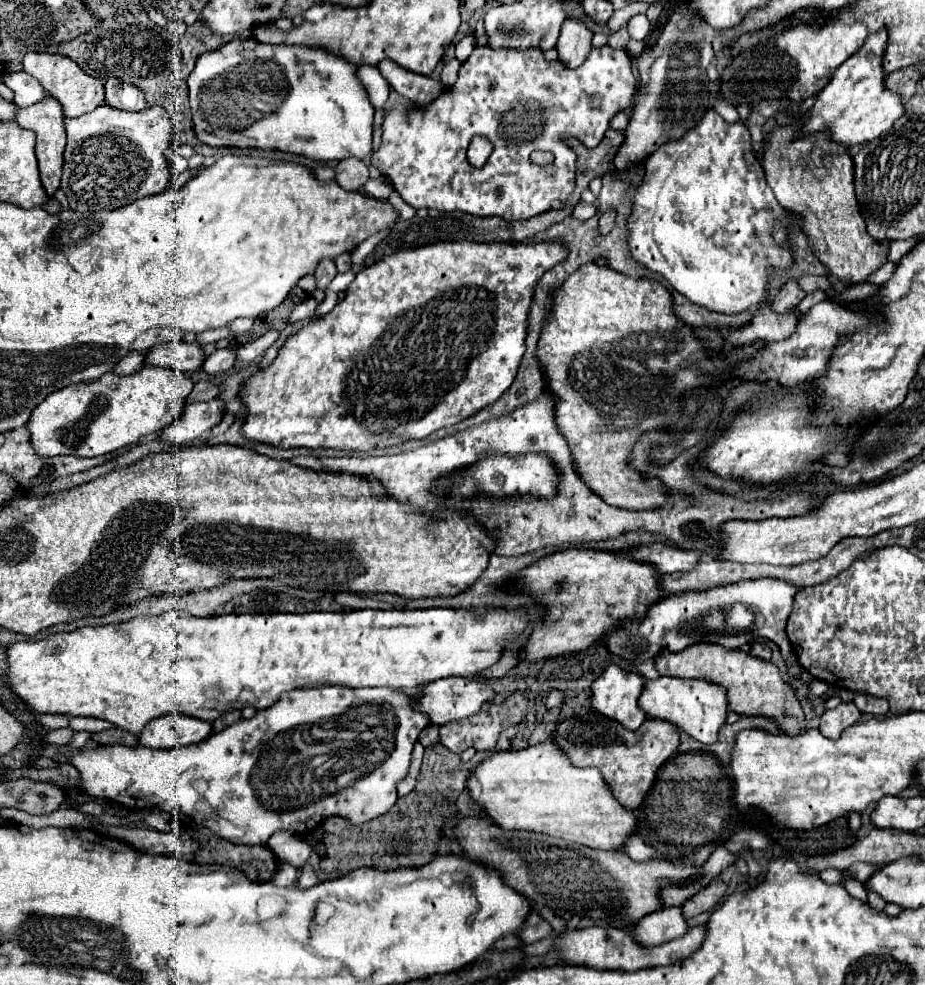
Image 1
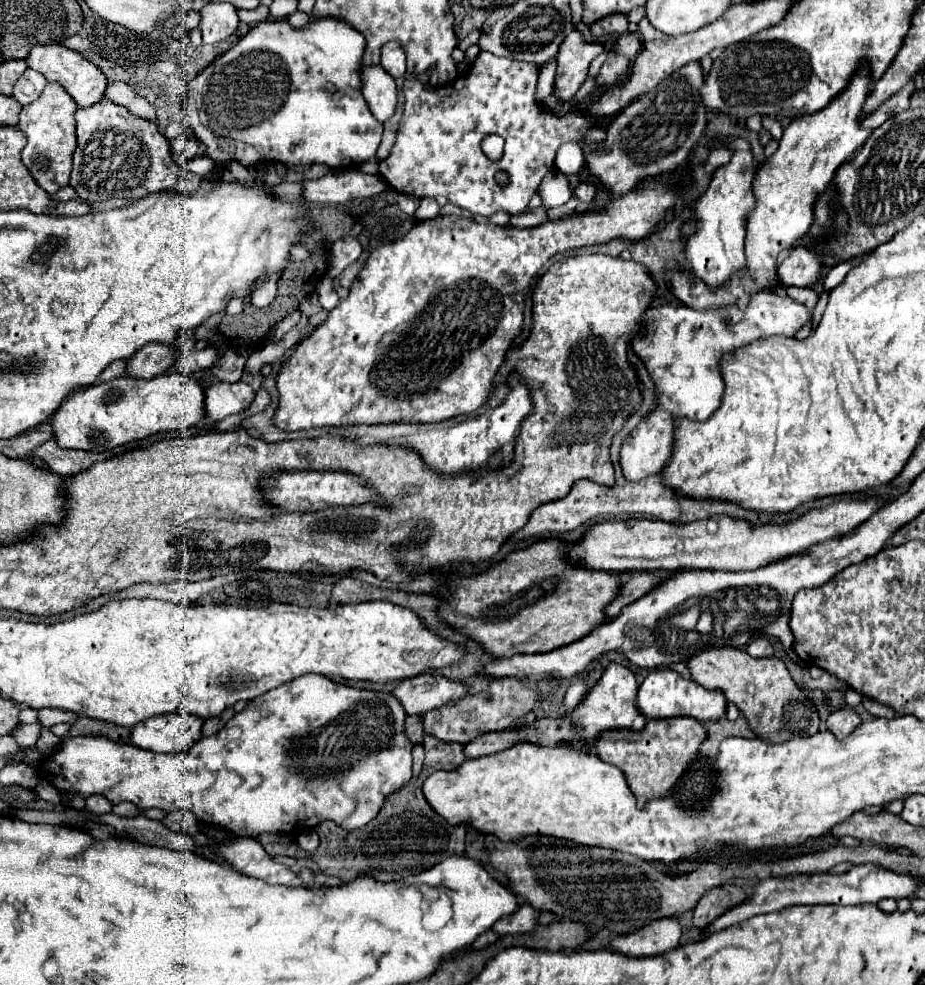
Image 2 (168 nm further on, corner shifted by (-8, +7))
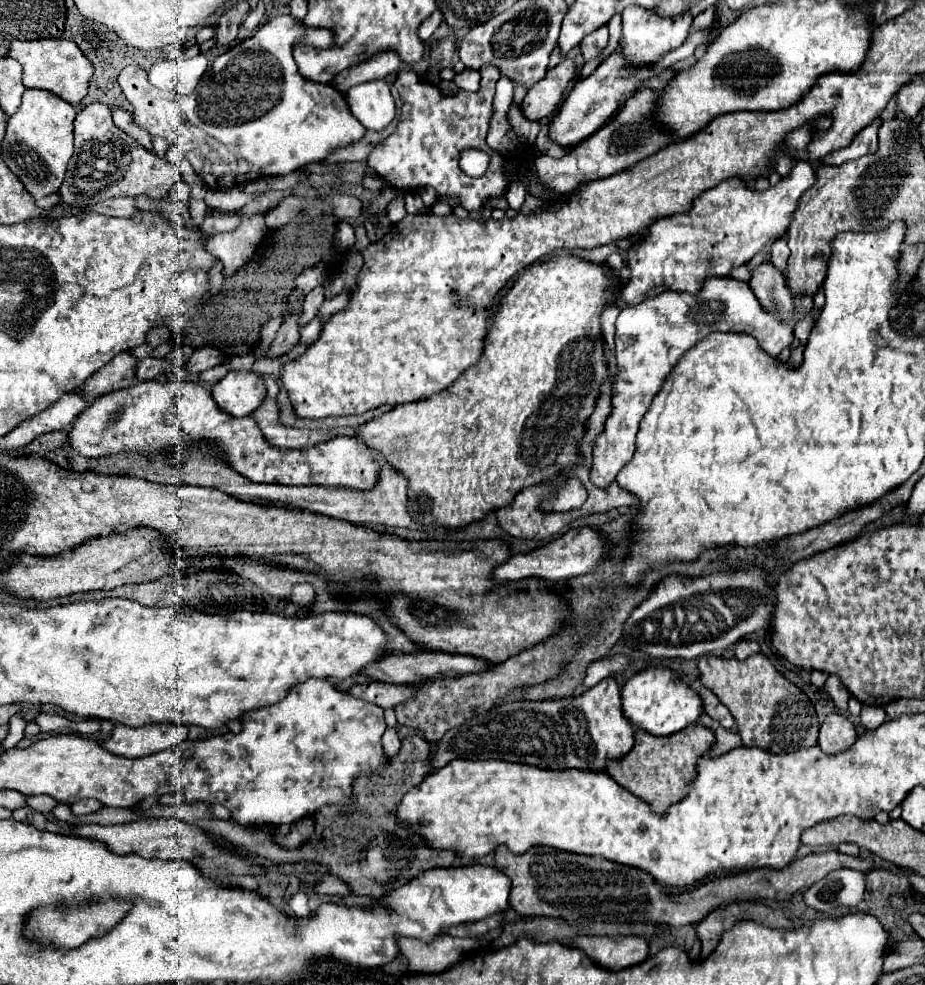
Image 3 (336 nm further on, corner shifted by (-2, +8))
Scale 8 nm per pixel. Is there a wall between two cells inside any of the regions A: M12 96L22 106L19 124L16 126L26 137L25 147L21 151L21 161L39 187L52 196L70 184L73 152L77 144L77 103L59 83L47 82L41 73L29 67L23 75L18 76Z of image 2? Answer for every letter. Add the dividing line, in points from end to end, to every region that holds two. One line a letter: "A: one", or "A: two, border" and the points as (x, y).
A: two, border (47, 82), (38, 97), (22, 106)

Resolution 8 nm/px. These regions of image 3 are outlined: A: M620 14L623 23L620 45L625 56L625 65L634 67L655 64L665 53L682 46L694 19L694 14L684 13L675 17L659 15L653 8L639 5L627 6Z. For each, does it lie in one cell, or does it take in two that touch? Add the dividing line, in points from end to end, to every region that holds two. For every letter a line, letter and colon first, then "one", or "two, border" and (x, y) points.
A: one

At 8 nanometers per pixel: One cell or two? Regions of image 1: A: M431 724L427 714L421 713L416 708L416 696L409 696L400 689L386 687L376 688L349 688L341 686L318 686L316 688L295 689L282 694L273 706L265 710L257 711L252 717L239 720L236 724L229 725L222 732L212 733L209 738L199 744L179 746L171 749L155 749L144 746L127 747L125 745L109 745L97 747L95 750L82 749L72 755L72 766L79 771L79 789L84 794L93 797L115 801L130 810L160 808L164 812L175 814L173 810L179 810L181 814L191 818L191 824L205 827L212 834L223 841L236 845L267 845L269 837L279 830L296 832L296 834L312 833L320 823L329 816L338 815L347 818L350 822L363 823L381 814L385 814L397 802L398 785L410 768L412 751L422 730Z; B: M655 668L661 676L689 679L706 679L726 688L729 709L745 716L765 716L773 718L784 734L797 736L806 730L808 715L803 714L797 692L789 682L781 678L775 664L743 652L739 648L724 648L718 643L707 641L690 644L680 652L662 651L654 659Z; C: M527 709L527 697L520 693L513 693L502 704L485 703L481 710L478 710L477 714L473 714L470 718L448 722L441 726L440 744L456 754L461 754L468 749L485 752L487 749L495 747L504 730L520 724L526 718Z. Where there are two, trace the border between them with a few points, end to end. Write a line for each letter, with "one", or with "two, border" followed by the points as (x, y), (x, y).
A: one
B: one
C: one

